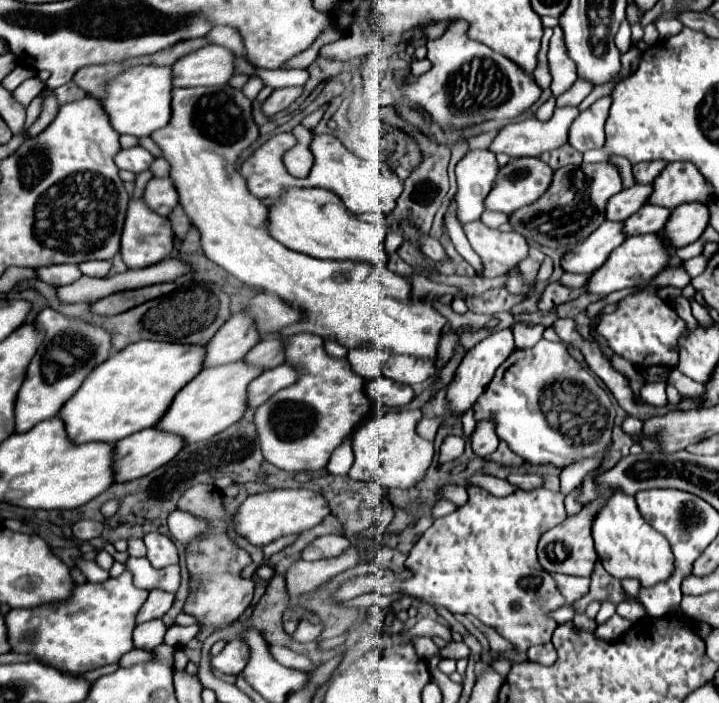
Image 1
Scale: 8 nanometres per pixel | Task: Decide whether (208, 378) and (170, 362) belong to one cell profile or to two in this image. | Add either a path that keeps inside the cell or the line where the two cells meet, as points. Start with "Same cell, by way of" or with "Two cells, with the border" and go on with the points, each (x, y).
Two cells, with the border (156, 426), (170, 408), (174, 397), (205, 368)

